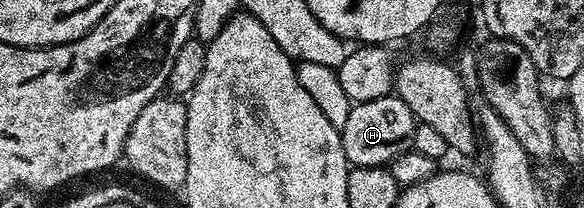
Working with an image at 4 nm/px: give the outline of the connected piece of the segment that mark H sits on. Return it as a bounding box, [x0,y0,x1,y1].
[340,94,417,168]

